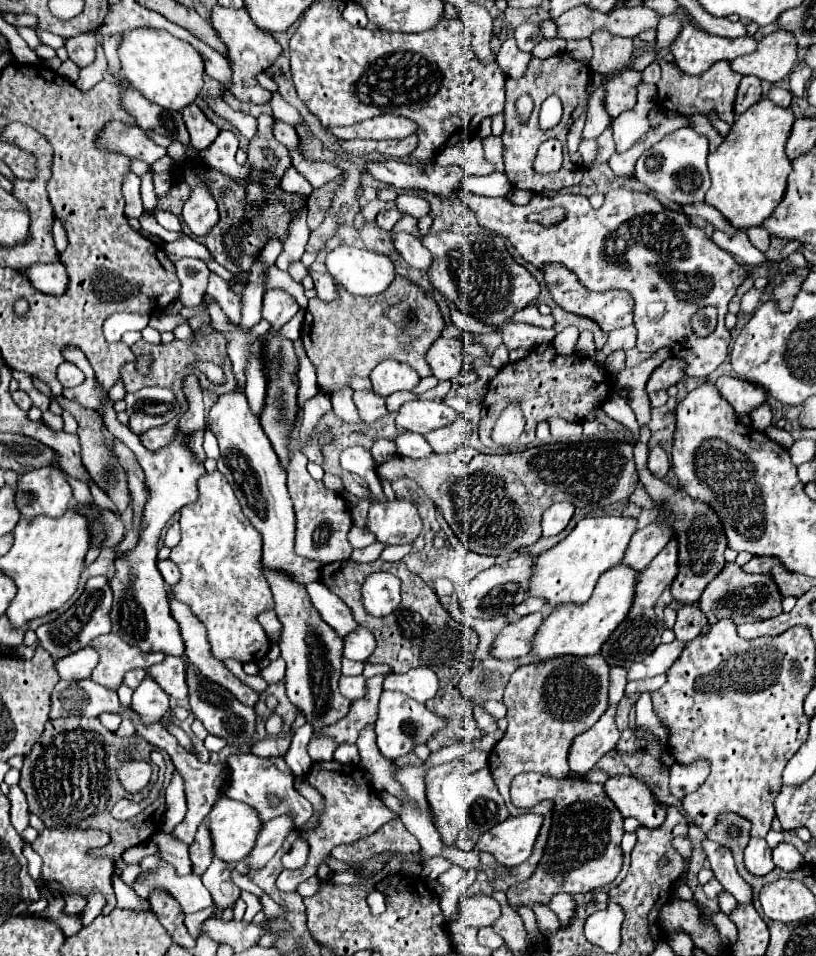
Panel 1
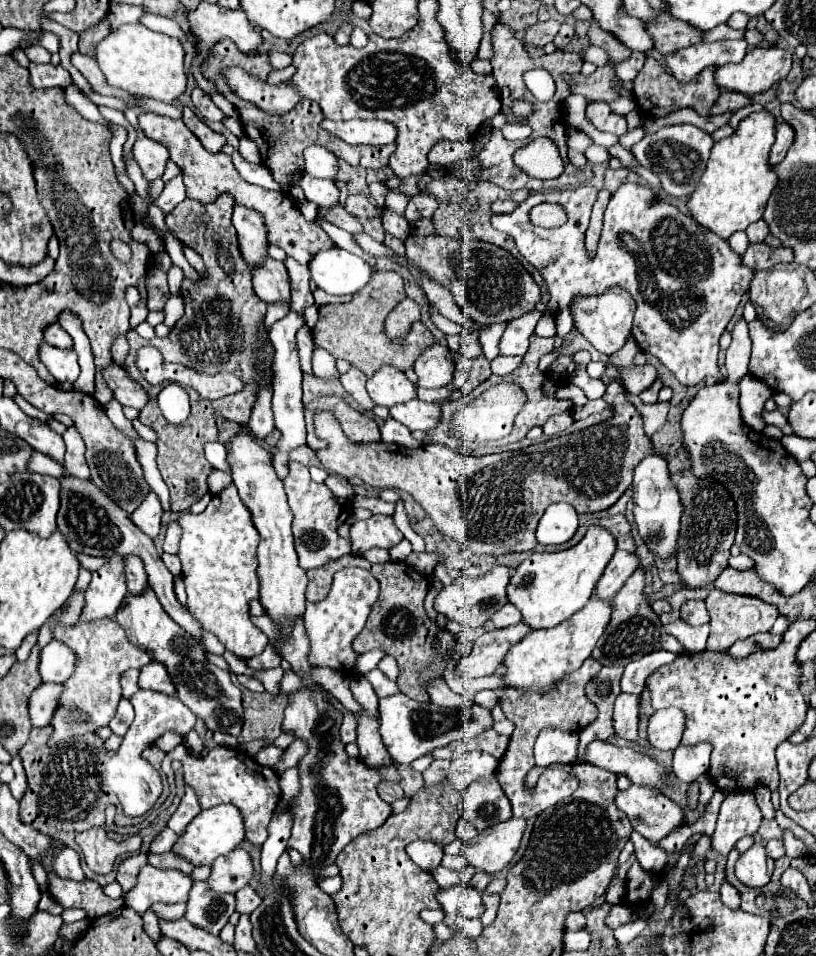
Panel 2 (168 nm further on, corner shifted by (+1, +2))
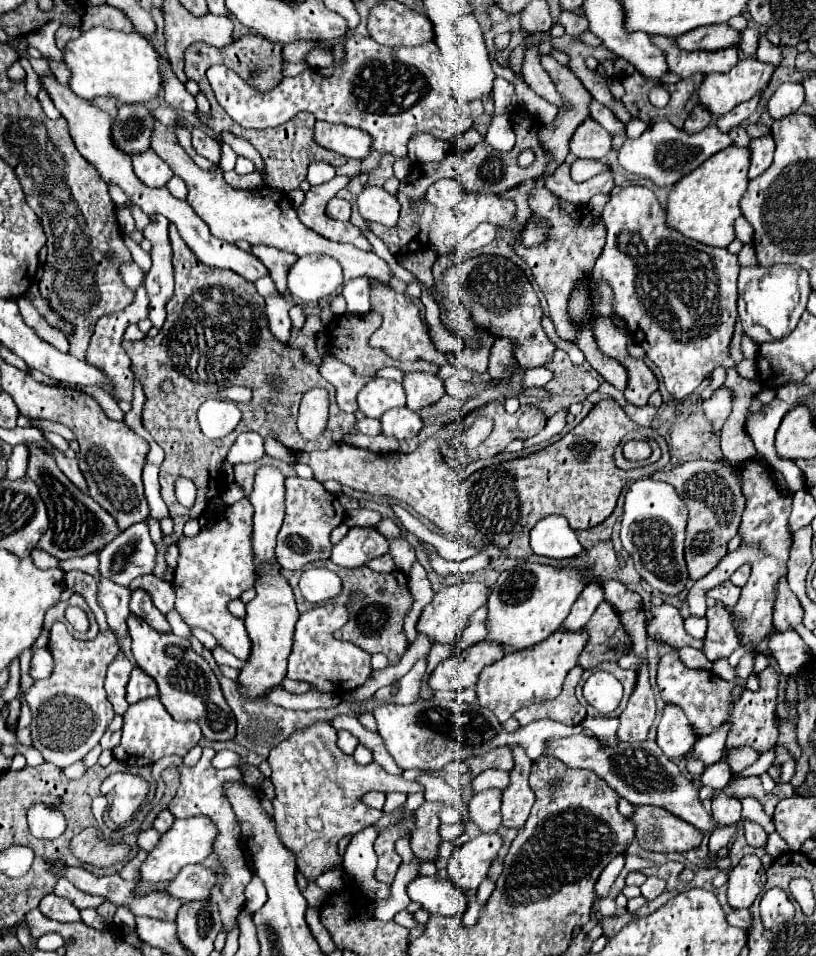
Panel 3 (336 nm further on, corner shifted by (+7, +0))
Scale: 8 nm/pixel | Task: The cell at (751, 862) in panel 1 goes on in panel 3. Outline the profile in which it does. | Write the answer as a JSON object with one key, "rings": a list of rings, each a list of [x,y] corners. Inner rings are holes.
{"rings":[[[744,855],[728,877],[728,903],[734,909],[750,907],[766,885],[766,869],[756,855]]]}

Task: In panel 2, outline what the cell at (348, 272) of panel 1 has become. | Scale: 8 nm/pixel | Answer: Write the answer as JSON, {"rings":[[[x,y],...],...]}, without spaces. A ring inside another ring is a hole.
{"rings":[[[340,247],[320,251],[310,261],[310,279],[330,295],[354,295],[370,281],[370,277],[372,269],[366,261]]]}

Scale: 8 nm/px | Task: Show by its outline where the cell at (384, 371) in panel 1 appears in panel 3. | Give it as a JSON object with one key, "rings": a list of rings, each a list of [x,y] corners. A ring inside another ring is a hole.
{"rings":[[[374,377],[358,393],[358,405],[360,405],[360,411],[366,413],[366,417],[380,419],[382,413],[386,413],[388,409],[406,405],[404,387],[402,383]]]}

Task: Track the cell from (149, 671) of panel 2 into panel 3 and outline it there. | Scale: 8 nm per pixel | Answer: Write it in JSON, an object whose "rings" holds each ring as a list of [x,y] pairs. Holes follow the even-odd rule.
{"rings":[[[134,667],[134,671],[130,673],[130,681],[126,685],[126,699],[128,703],[136,703],[148,697],[158,697],[156,681],[152,681],[152,677],[148,677],[148,673],[144,673],[140,667]]]}

